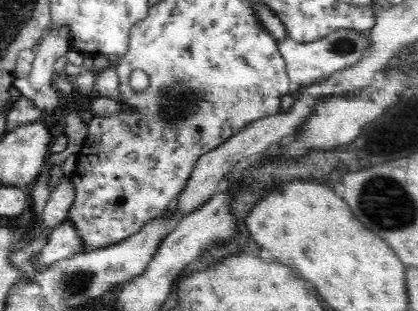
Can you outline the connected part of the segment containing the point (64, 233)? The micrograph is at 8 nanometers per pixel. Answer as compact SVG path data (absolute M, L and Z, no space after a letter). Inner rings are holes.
M64 220L56 226L49 235L46 245L33 260L35 266L50 266L52 262L58 262L62 258L68 258L72 254L88 252L78 238L77 230L74 230L70 220Z

